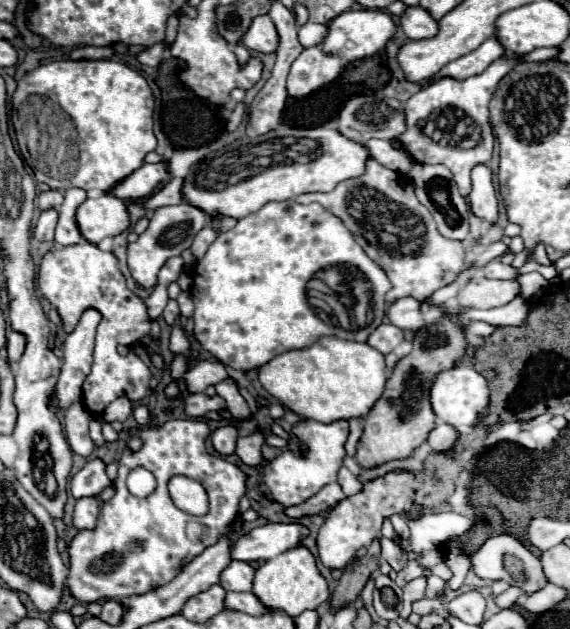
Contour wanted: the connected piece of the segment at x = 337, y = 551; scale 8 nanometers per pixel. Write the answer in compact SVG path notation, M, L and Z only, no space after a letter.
M390 471L382 477L376 477L372 481L366 481L362 491L356 495L350 495L342 499L326 517L326 523L318 531L318 551L320 559L330 569L342 569L346 567L356 551L360 547L368 547L370 541L374 541L382 529L384 519L392 515L400 515L410 505L418 479L422 475L416 475L414 471Z

